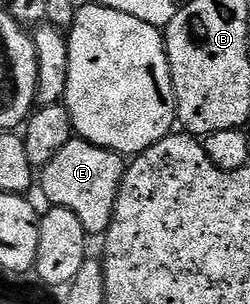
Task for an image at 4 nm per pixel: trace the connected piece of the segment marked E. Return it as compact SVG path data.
M73 139L58 151L56 158L42 171L44 193L52 200L53 206L74 211L89 235L107 234L120 195L120 182L124 179L126 161L119 153L99 149L89 141Z

